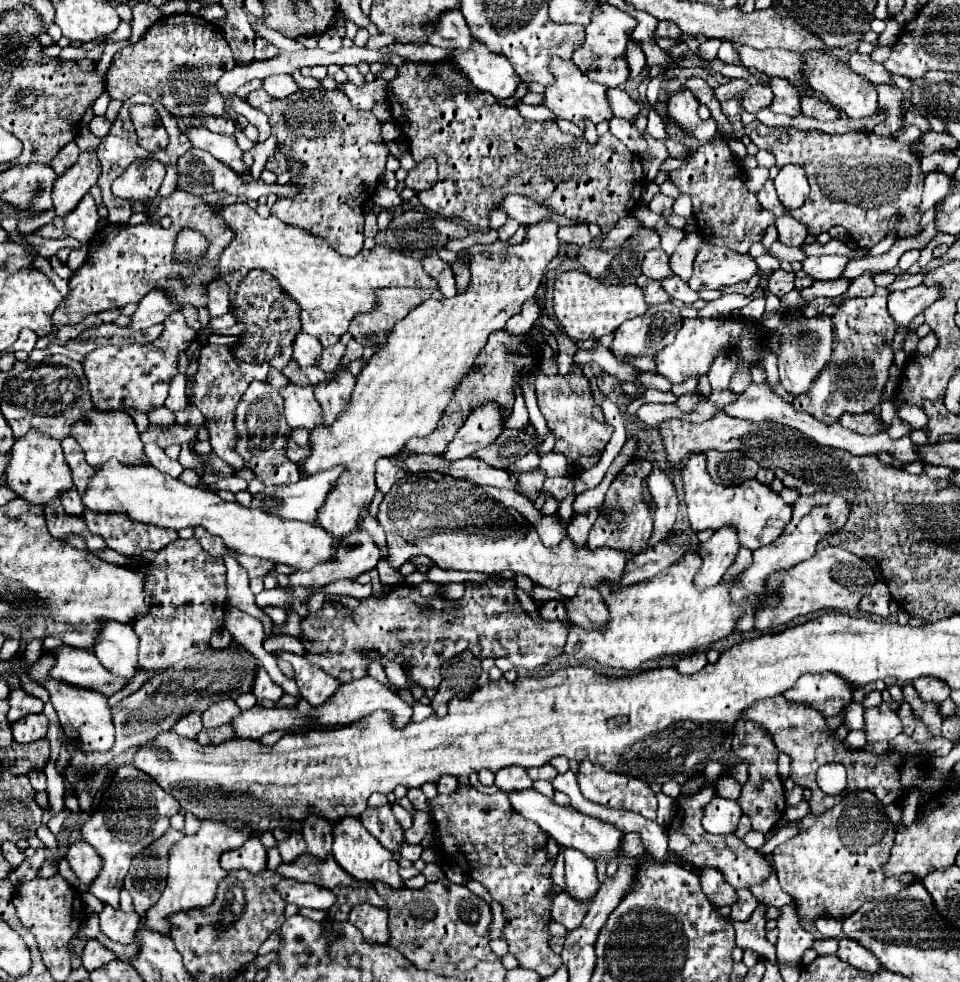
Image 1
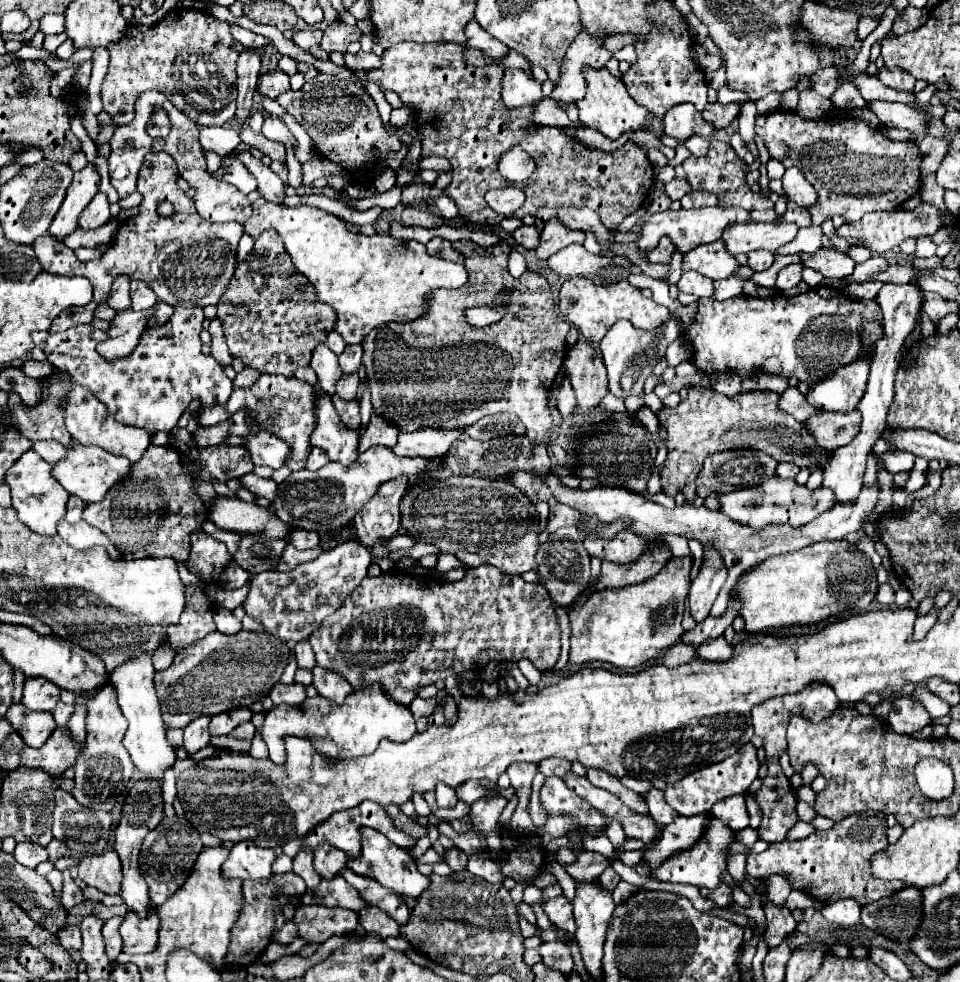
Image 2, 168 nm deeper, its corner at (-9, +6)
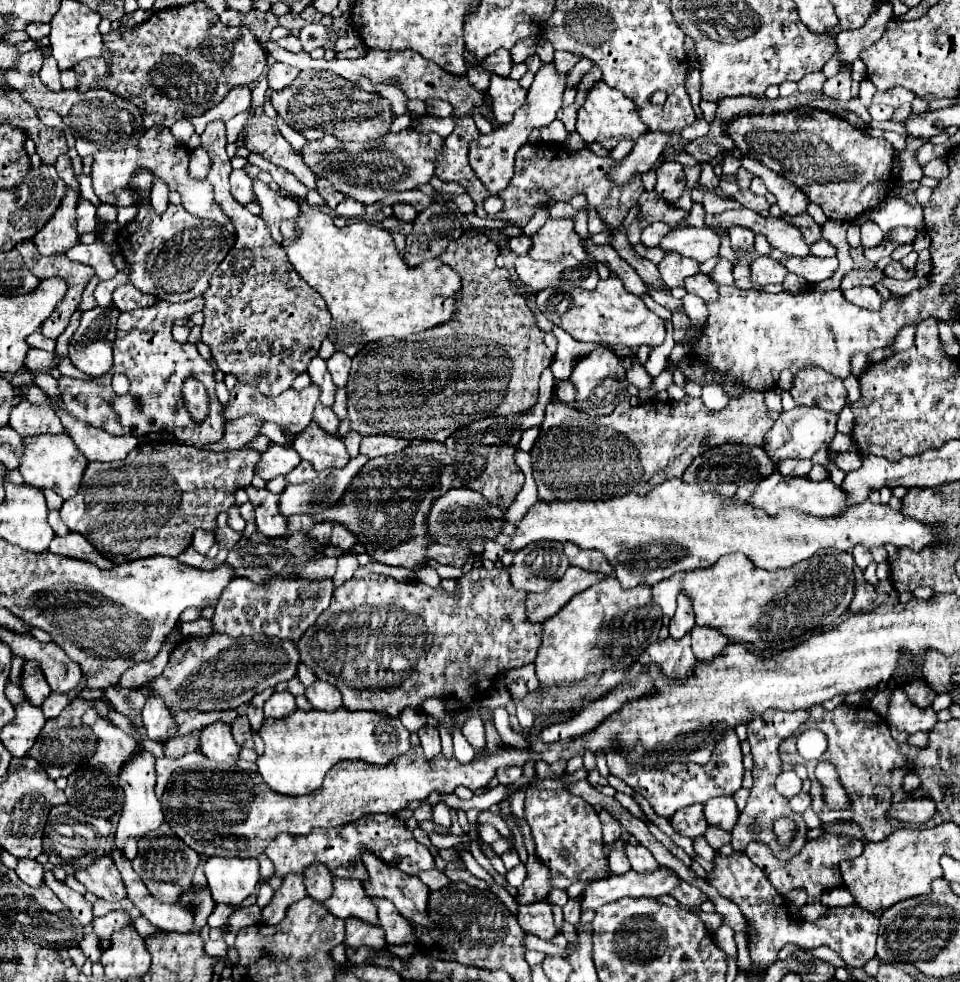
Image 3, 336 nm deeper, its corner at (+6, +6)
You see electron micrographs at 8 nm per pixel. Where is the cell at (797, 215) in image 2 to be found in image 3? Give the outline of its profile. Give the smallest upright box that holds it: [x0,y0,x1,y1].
[784,213,822,243]

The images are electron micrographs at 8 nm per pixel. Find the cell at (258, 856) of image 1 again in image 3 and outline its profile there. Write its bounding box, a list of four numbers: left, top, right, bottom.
[204,857,258,905]

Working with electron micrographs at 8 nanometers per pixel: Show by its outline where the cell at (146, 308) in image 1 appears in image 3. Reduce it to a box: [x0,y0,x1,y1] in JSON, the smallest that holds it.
[68,305,120,377]

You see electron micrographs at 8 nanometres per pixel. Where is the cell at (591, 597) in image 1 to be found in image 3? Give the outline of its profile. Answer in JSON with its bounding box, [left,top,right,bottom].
[508,541,570,591]

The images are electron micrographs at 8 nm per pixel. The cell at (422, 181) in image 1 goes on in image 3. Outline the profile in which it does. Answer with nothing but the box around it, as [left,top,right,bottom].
[392,203,416,223]

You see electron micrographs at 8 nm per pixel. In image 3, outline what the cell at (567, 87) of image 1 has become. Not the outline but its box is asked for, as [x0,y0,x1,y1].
[576,83,650,149]

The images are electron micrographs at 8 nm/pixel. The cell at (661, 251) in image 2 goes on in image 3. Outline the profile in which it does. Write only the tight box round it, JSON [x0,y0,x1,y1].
[642,223,670,247]

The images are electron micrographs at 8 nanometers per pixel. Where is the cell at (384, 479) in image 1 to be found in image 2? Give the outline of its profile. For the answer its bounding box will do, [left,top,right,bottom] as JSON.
[353,477,407,547]

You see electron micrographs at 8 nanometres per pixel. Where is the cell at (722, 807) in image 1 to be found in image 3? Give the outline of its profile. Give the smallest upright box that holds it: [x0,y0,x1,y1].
[704,797,738,831]

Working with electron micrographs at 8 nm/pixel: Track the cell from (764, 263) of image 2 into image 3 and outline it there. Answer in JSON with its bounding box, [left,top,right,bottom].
[728,227,754,251]

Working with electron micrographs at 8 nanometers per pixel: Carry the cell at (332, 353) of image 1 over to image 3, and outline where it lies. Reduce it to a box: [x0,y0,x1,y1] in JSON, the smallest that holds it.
[328,353,350,387]

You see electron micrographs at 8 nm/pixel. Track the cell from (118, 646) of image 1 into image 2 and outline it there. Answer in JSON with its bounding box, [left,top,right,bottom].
[109,653,175,781]

